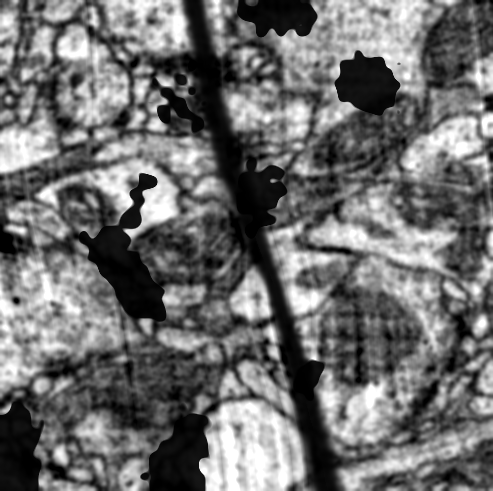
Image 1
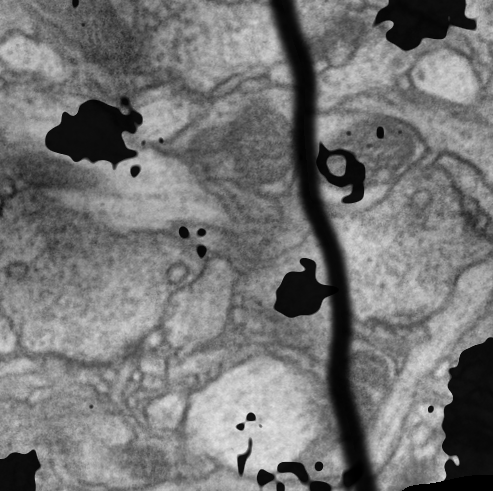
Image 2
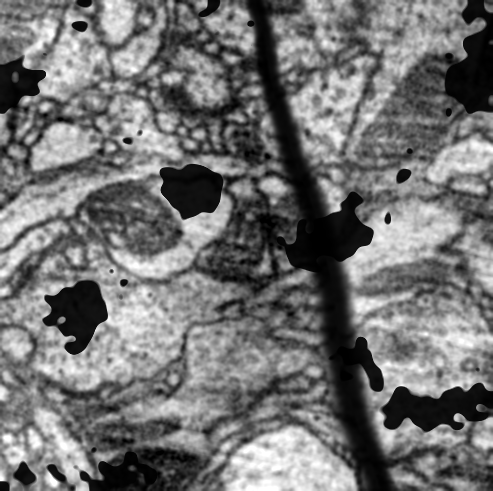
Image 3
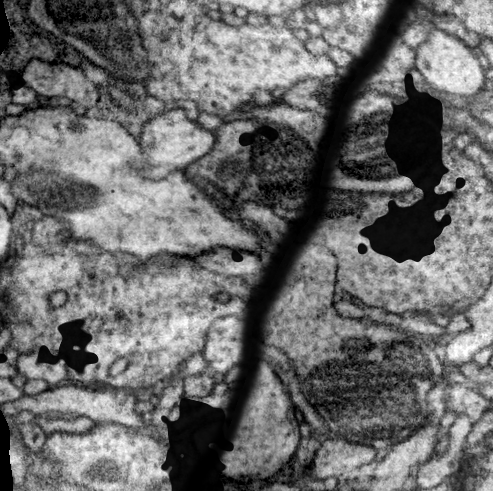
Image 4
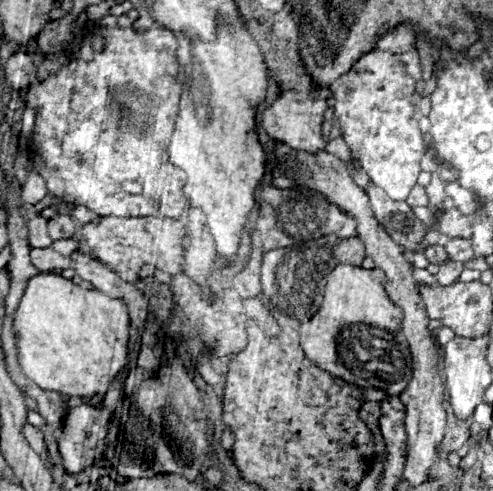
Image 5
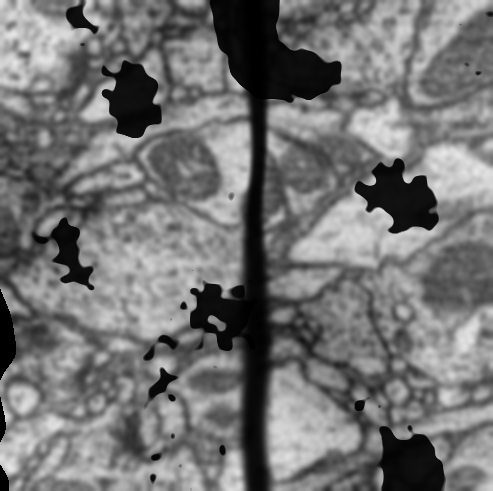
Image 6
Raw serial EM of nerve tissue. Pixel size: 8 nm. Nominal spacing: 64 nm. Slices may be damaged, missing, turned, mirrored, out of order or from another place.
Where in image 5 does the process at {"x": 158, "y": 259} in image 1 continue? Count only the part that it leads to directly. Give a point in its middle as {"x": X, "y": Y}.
{"x": 293, "y": 277}

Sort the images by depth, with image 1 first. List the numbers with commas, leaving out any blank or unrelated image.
1, 6, 5, 3, 2, 4

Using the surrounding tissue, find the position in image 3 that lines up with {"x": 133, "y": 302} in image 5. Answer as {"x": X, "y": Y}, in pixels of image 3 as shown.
{"x": 291, "y": 410}

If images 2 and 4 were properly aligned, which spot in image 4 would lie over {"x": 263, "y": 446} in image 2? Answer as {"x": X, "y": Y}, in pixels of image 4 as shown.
{"x": 258, "y": 449}

